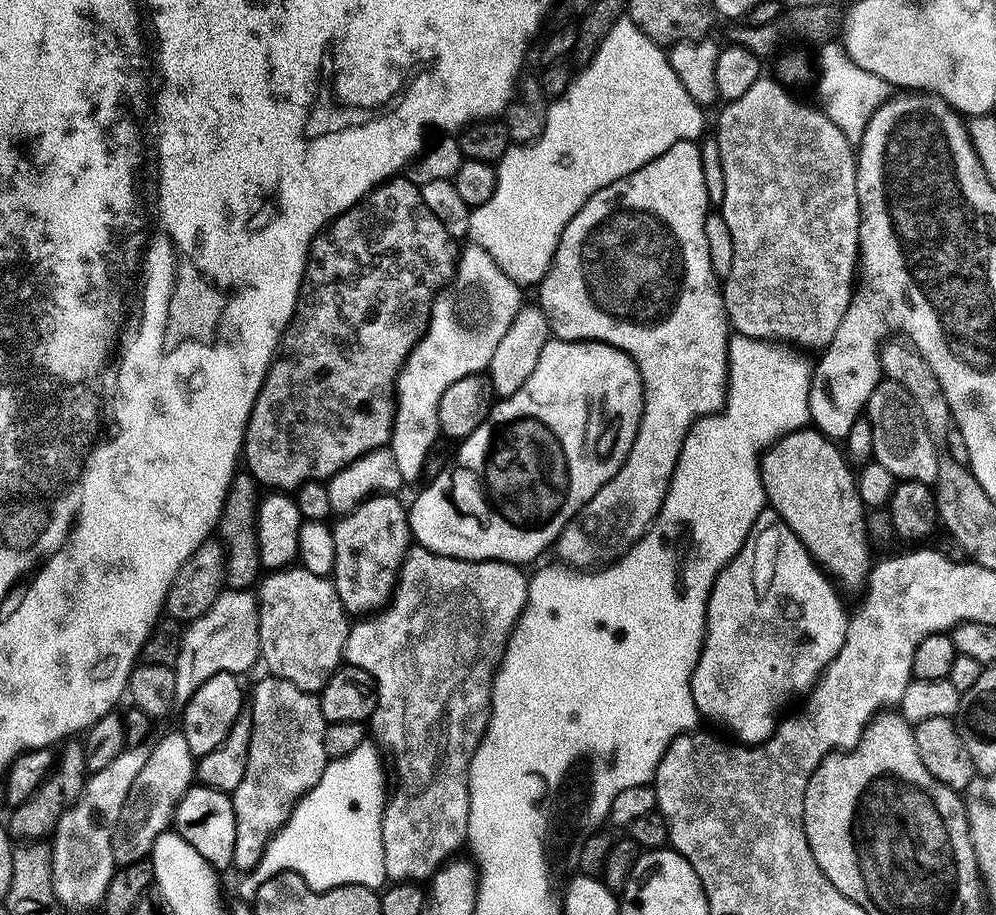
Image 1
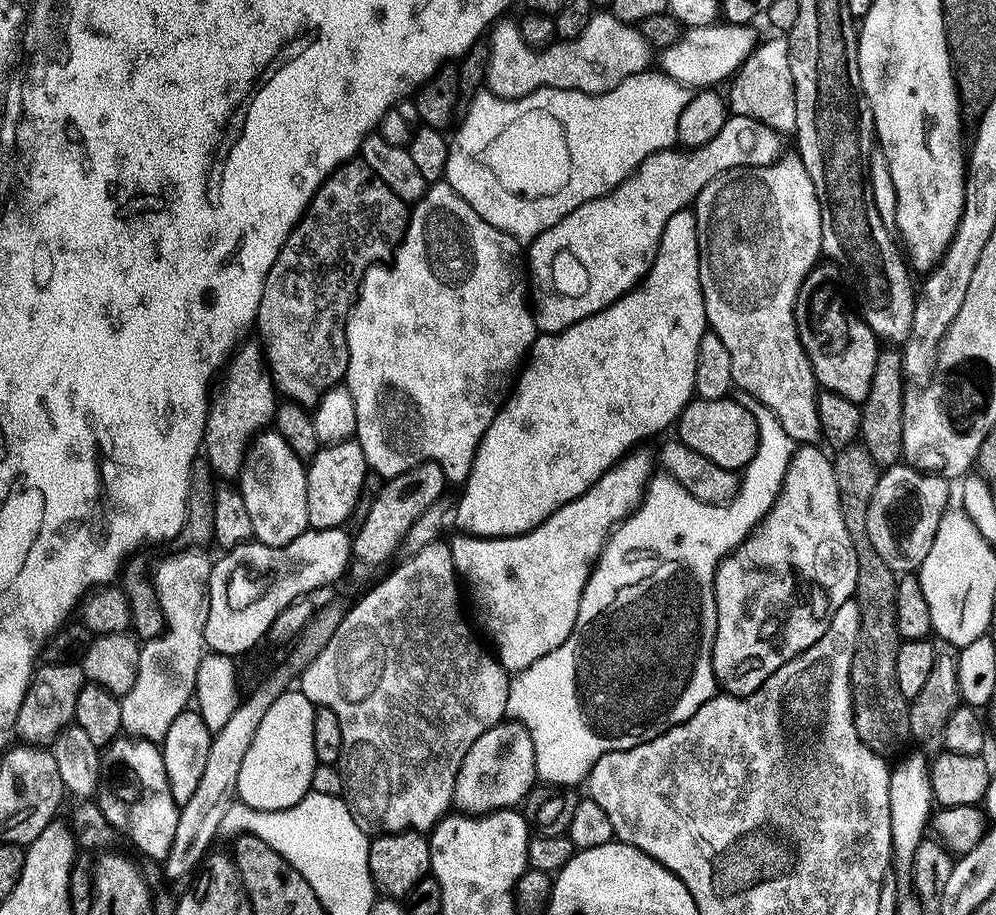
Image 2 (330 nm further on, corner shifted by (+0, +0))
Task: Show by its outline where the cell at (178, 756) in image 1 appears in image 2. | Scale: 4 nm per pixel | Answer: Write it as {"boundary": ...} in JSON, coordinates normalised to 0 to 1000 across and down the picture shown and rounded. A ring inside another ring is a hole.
{"boundary":[[[183,599],[180,602],[167,609],[158,619],[157,625],[155,623],[157,656],[161,660],[161,670],[165,673],[167,690],[154,699],[144,701],[139,723],[139,741],[135,741],[135,750],[131,750],[128,758],[119,762],[123,799],[138,809],[165,810],[167,798],[171,798],[171,789],[175,789],[175,785],[179,785],[179,780],[183,780],[194,764],[196,738],[199,737],[200,723],[207,714],[205,685],[211,667],[210,632],[215,614],[203,599]]]}

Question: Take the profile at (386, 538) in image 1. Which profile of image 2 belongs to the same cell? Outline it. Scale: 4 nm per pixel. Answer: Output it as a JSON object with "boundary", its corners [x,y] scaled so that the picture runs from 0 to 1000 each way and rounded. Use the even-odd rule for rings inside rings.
{"boundary":[[[356,479],[344,481],[338,485],[326,485],[312,503],[308,504],[309,521],[307,522],[307,557],[309,576],[339,577],[348,574],[357,550],[361,546],[361,537],[371,521],[367,496]]]}

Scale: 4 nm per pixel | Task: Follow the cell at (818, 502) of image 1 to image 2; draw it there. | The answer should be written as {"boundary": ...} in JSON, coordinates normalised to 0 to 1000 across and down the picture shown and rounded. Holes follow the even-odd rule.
{"boundary":[[[696,435],[691,443],[683,449],[683,458],[681,460],[681,480],[694,492],[700,493],[701,496],[708,497],[714,505],[721,509],[736,514],[746,514],[751,510],[752,505],[757,501],[757,496],[763,490],[763,470],[764,460],[759,460],[759,455],[747,442],[742,442],[736,435],[728,435],[724,437],[706,437]]]}

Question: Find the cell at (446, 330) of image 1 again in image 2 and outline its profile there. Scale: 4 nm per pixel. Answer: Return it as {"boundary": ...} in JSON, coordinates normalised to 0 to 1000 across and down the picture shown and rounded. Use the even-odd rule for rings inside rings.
{"boundary":[[[438,199],[427,204],[425,214],[417,221],[410,237],[410,250],[406,262],[398,272],[392,286],[371,293],[365,298],[365,305],[361,308],[361,318],[357,320],[357,330],[353,333],[353,340],[349,342],[347,422],[355,435],[357,449],[355,479],[363,487],[363,496],[367,496],[367,505],[377,519],[379,516],[384,520],[383,522],[391,522],[410,513],[419,511],[422,507],[432,506],[439,507],[447,516],[451,526],[469,525],[480,487],[500,449],[499,443],[494,443],[494,428],[498,433],[505,434],[511,427],[516,408],[531,388],[540,366],[538,348],[532,336],[531,325],[528,322],[528,297],[524,292],[524,280],[523,277],[522,280],[518,277],[519,267],[520,263],[515,258],[492,247],[492,243],[485,240],[450,200]]]}

